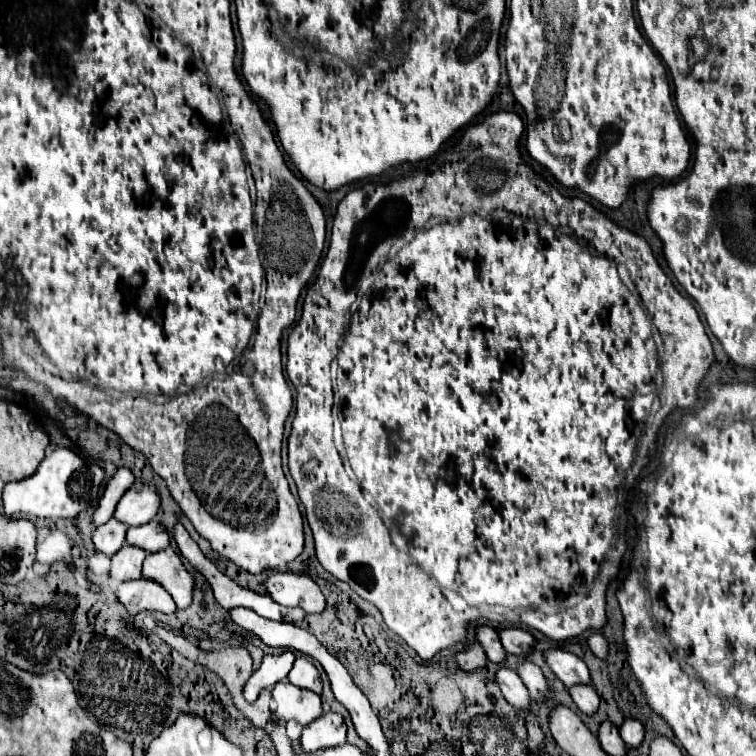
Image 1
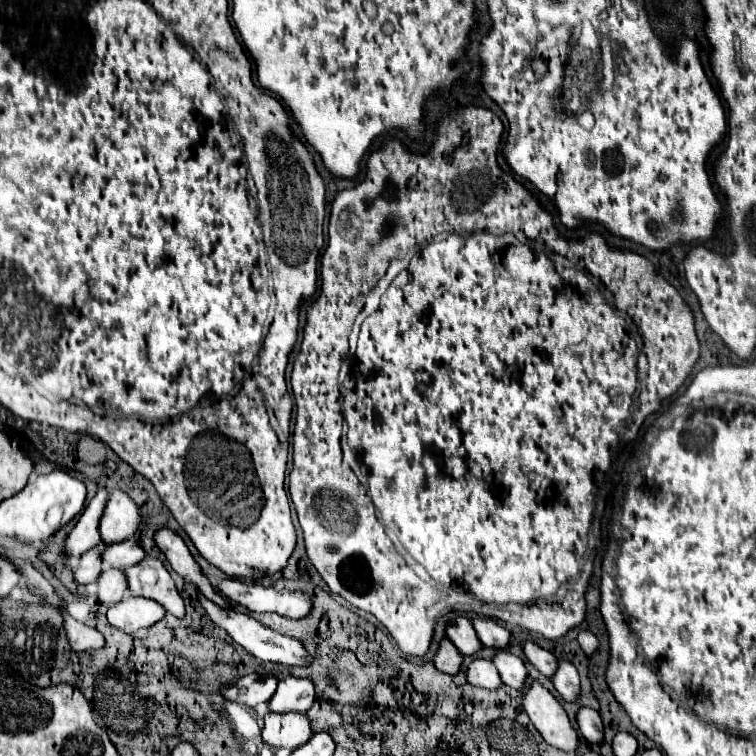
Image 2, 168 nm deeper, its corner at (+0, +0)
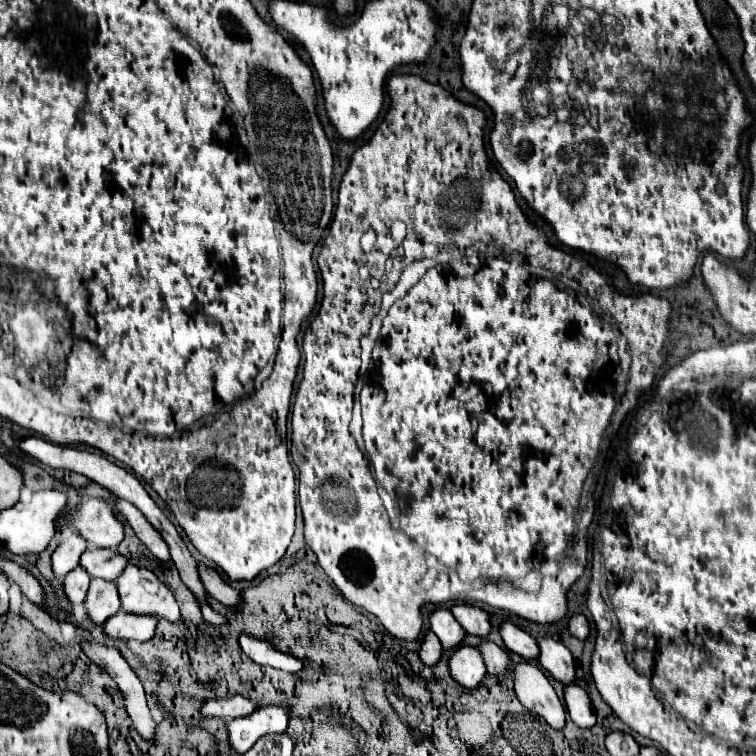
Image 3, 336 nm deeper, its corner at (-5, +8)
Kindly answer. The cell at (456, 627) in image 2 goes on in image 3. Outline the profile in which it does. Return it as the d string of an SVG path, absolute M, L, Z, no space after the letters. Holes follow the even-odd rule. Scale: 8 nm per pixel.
M447 609L433 611L429 615L429 627L437 635L441 647L445 651L451 647L457 647L461 643L461 639L465 637L463 627L459 627L459 623L455 623L455 617Z

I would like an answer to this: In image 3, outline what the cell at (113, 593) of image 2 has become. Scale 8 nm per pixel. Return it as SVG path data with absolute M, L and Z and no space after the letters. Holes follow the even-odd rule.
M91 579L89 593L85 599L85 613L95 625L103 625L109 617L119 611L119 595L115 583L101 583L101 579Z

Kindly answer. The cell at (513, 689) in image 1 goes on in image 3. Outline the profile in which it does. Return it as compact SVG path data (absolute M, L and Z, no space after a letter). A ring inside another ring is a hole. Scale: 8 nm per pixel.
M469 645L457 647L455 653L449 657L447 665L453 681L457 681L467 689L477 687L485 675L483 659L479 659L479 651L475 651L475 647L469 647Z

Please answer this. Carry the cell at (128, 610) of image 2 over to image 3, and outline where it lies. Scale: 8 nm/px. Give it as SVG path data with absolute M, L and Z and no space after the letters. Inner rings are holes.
M119 611L117 615L113 615L111 619L107 619L103 633L111 639L121 639L121 641L149 641L155 633L155 625L157 619L151 617L143 617L143 615L123 615L123 611Z

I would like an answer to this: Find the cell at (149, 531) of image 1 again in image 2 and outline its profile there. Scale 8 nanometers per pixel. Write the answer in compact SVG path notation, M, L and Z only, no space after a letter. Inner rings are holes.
M124 539L120 543L112 543L106 549L104 563L106 567L116 567L116 569L128 569L136 563L140 563L146 557L146 549L140 545L136 539Z

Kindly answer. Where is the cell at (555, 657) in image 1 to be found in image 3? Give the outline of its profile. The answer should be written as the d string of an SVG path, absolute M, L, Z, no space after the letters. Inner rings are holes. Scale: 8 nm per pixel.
M505 621L505 623L499 625L499 635L501 635L505 647L507 647L511 653L521 655L523 659L537 659L537 655L539 655L537 649L539 649L539 647L537 647L535 639L533 639L529 633L525 633L525 631L521 631L519 627L515 627L513 623Z

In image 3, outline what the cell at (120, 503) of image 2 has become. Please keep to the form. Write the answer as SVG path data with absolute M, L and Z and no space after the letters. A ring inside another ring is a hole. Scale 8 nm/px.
M83 499L71 515L71 527L87 541L87 547L115 549L123 539L123 523L101 499Z

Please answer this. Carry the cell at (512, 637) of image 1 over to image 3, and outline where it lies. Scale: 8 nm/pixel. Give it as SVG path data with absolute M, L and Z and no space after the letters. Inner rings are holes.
M459 603L459 605L453 605L449 611L457 619L457 623L465 629L467 635L485 637L489 633L489 629L491 629L489 615L479 607L473 607L473 605L467 605L467 603Z

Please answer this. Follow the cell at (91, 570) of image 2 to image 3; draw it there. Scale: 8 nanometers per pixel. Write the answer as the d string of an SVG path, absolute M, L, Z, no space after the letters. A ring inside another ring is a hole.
M77 567L75 571L71 571L63 581L63 593L73 605L77 605L79 601L85 599L87 587L89 587L89 579L87 579L87 571L83 571L83 567Z

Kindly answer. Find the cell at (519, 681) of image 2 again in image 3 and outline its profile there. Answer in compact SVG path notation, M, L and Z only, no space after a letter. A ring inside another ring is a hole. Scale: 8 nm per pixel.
M483 641L477 645L481 657L483 657L483 663L485 663L485 669L487 673L491 675L499 675L499 673L511 673L511 667L513 663L509 661L509 653L505 649L501 649L499 645L491 643L491 641Z

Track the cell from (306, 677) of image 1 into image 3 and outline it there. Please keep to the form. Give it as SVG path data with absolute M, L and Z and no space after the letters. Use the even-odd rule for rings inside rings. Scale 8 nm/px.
M269 705L265 709L257 709L243 719L227 721L229 747L237 755L245 755L263 735L277 735L285 731L289 723L289 707L287 705Z

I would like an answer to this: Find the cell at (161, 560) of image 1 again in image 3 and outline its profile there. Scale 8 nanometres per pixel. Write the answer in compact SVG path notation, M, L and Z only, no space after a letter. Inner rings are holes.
M127 565L117 579L117 591L125 613L153 615L171 623L181 615L173 593L147 569Z

